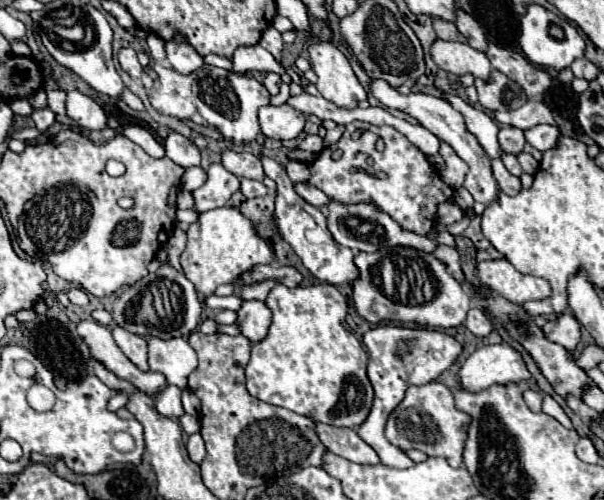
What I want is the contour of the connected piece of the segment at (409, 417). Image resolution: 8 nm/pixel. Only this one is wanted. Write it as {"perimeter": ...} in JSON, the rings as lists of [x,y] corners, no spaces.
{"perimeter":[[[438,381],[426,385],[408,387],[400,405],[390,413],[386,423],[386,437],[390,443],[402,449],[418,449],[430,457],[444,457],[450,467],[462,467],[462,451],[466,443],[466,429],[470,425],[470,415],[458,411],[454,405],[452,391]]]}

